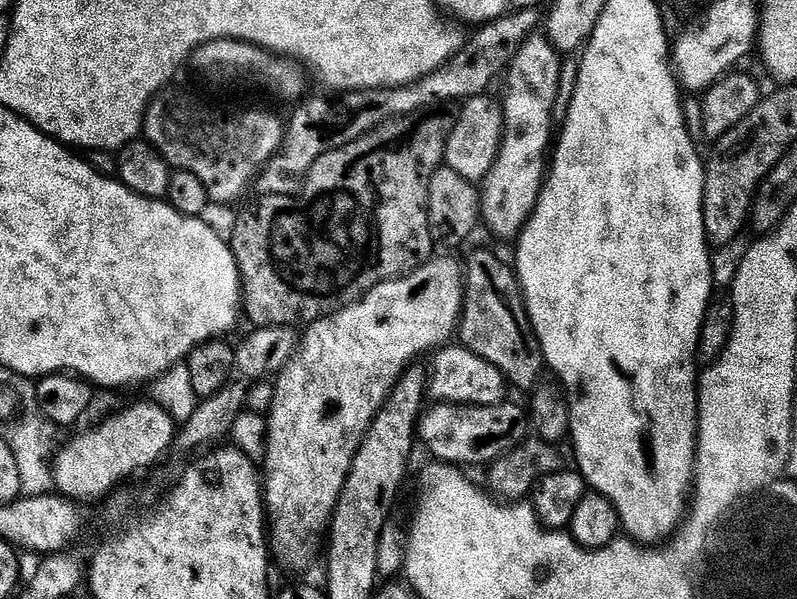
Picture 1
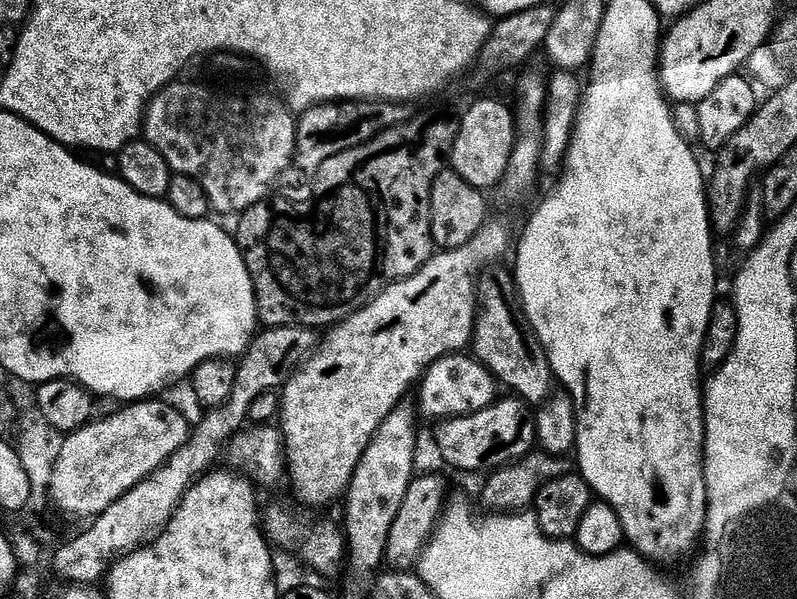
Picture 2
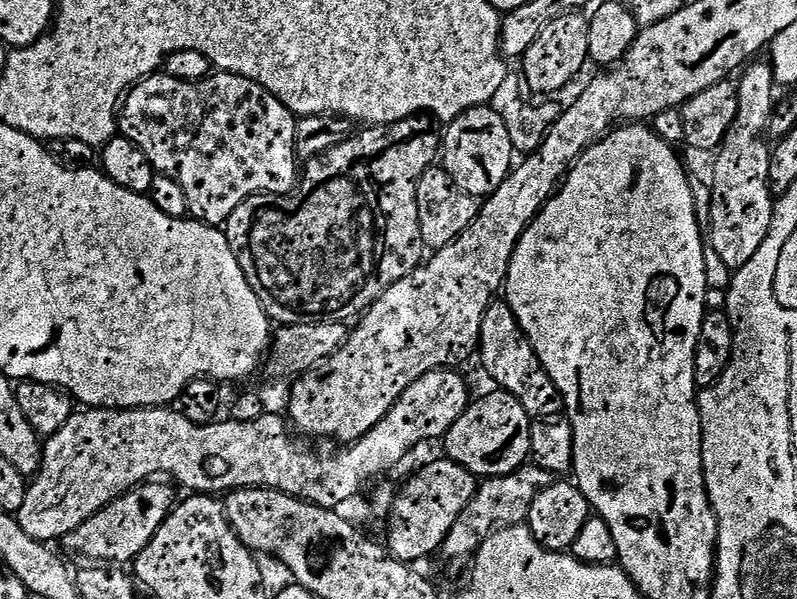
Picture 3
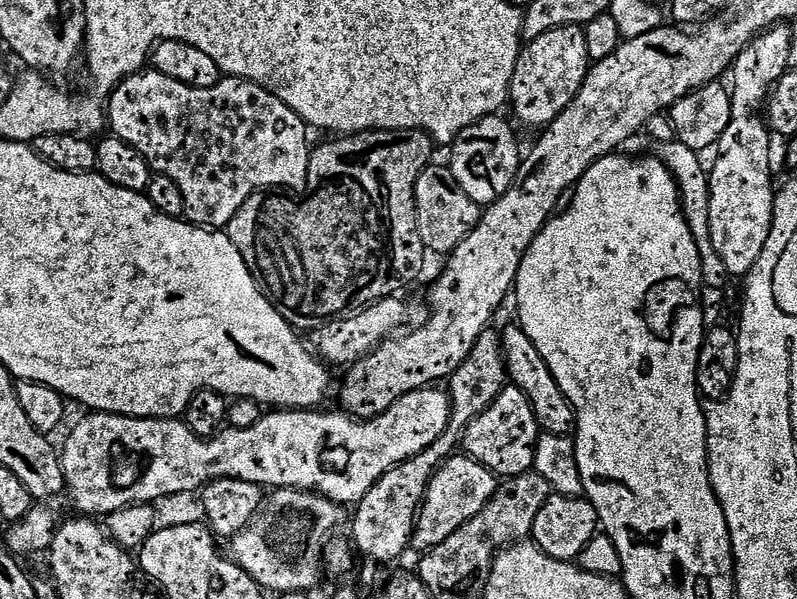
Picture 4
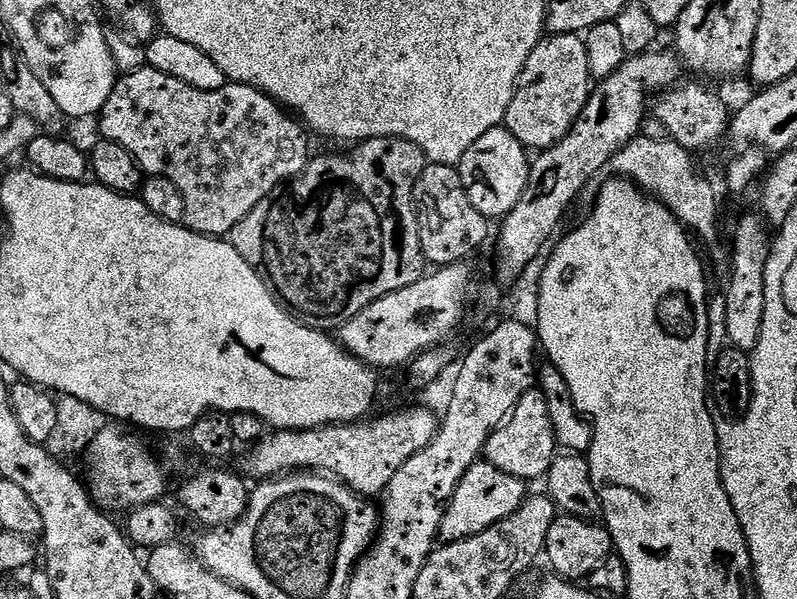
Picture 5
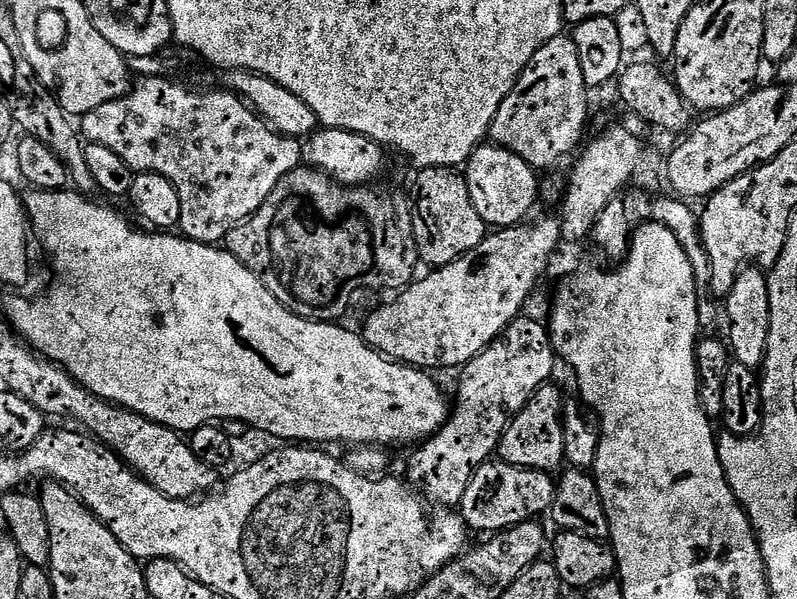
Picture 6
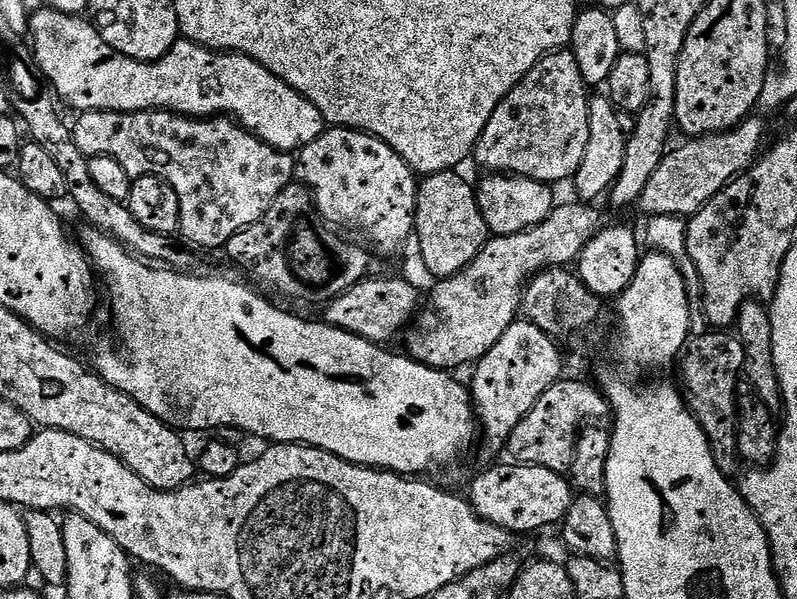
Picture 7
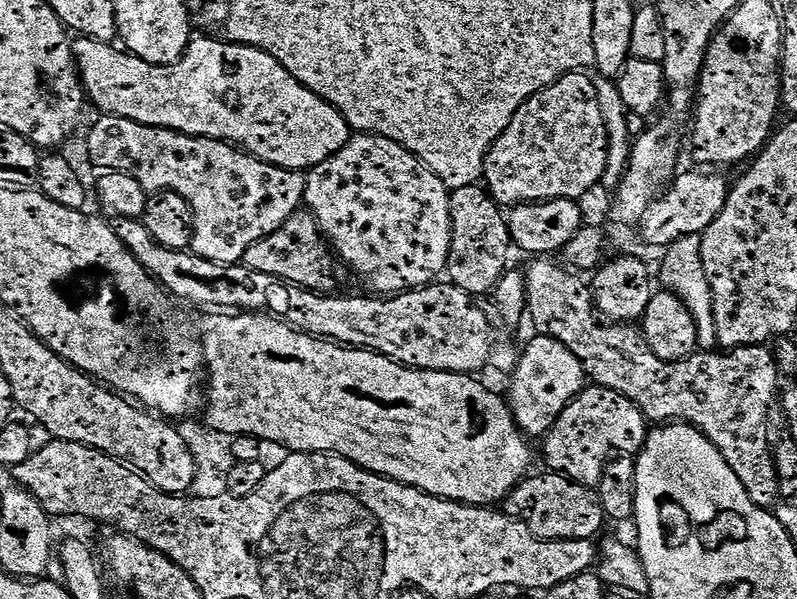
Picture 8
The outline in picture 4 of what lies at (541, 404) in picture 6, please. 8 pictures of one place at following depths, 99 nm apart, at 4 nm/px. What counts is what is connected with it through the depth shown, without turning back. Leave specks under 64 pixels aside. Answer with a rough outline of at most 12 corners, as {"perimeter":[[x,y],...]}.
{"perimeter":[[508,386],[462,448],[497,478],[535,469],[530,398]]}

